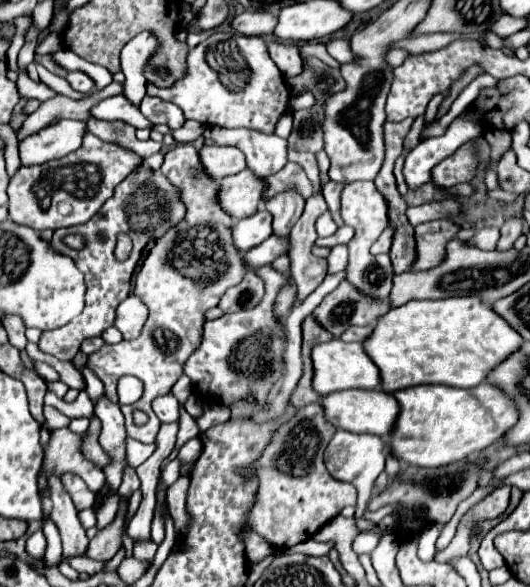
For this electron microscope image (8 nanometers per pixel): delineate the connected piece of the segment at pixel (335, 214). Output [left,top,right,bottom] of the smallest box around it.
[323,182,344,226]

